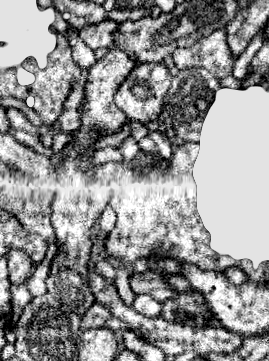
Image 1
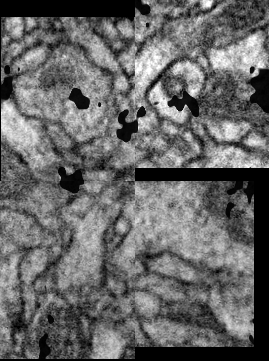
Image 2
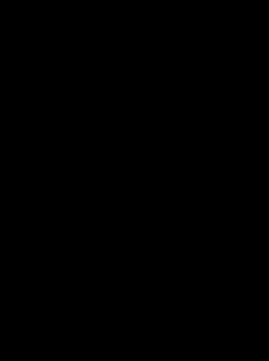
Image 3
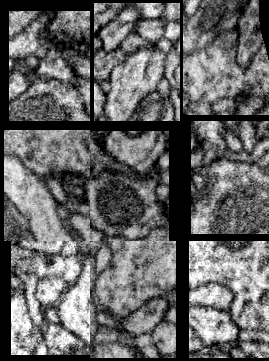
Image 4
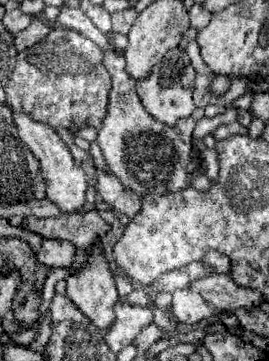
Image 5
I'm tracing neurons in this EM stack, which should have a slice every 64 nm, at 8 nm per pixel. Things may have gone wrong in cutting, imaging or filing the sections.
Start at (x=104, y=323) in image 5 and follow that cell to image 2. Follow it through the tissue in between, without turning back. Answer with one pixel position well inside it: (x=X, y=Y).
(x=83, y=262)

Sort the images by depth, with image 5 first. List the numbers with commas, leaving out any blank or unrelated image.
5, 4, 2, 1

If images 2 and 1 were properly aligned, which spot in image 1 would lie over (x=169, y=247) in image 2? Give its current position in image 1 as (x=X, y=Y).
(x=171, y=251)

